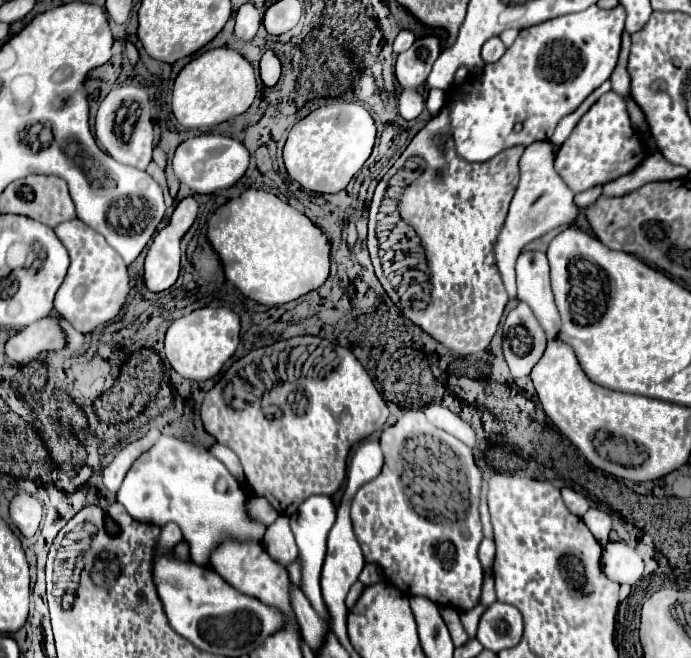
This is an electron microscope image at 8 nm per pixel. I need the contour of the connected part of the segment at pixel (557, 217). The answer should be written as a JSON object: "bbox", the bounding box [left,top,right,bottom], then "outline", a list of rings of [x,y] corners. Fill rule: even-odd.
{"bbox":[495,142,581,298],"outline":[[[533,142],[525,148],[519,168],[521,168],[521,182],[517,186],[517,192],[511,200],[509,214],[505,220],[505,226],[497,238],[495,244],[495,258],[497,258],[497,268],[501,272],[505,290],[509,298],[517,298],[517,288],[515,288],[515,260],[523,246],[529,242],[541,238],[543,234],[561,228],[561,226],[573,226],[577,216],[581,214],[581,208],[575,204],[575,192],[569,190],[569,186],[561,180],[561,176],[553,168],[553,146],[549,142]]]}

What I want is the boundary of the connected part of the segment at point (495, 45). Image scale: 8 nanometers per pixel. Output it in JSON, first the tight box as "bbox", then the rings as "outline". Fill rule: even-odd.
{"bbox":[481,38,505,62],"outline":[[[491,38],[485,42],[483,50],[481,50],[481,56],[485,62],[497,62],[503,54],[505,54],[505,44],[499,40],[499,38]]]}

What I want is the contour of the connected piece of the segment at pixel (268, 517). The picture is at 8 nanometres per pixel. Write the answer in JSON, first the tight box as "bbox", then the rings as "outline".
{"bbox":[247,496,279,526],"outline":[[[251,496],[247,500],[247,514],[249,514],[249,518],[253,518],[255,522],[259,522],[263,526],[271,526],[279,518],[279,512],[273,510],[269,500],[265,500],[261,496]]]}

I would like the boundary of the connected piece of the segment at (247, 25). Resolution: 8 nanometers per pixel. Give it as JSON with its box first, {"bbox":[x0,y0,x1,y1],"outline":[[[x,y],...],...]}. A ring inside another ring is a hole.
{"bbox":[235,2,261,42],"outline":[[[251,2],[243,4],[235,14],[235,36],[243,42],[251,42],[259,26],[261,26],[261,16],[257,8]]]}

